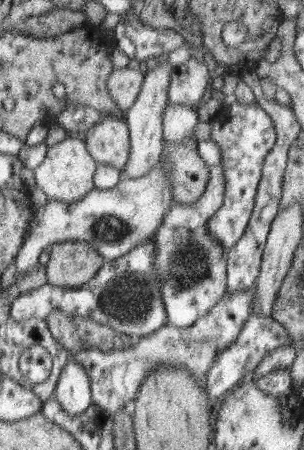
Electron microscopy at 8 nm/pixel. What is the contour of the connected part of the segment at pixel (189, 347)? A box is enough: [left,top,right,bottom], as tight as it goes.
[72,287,254,417]

